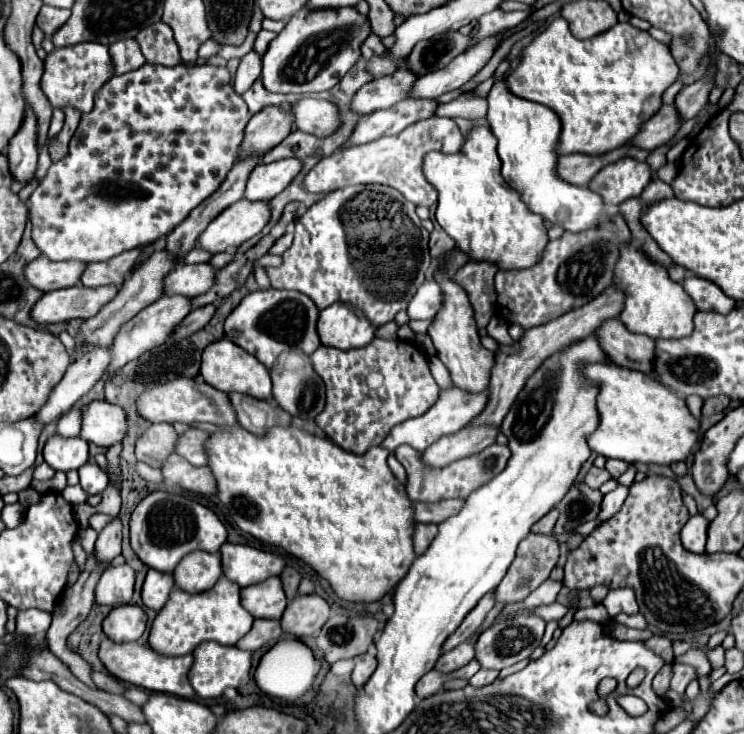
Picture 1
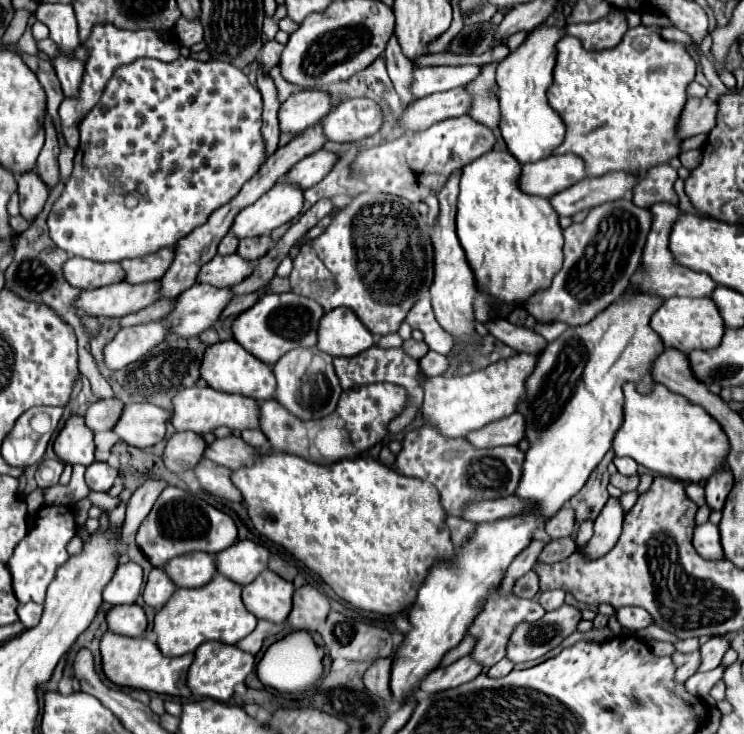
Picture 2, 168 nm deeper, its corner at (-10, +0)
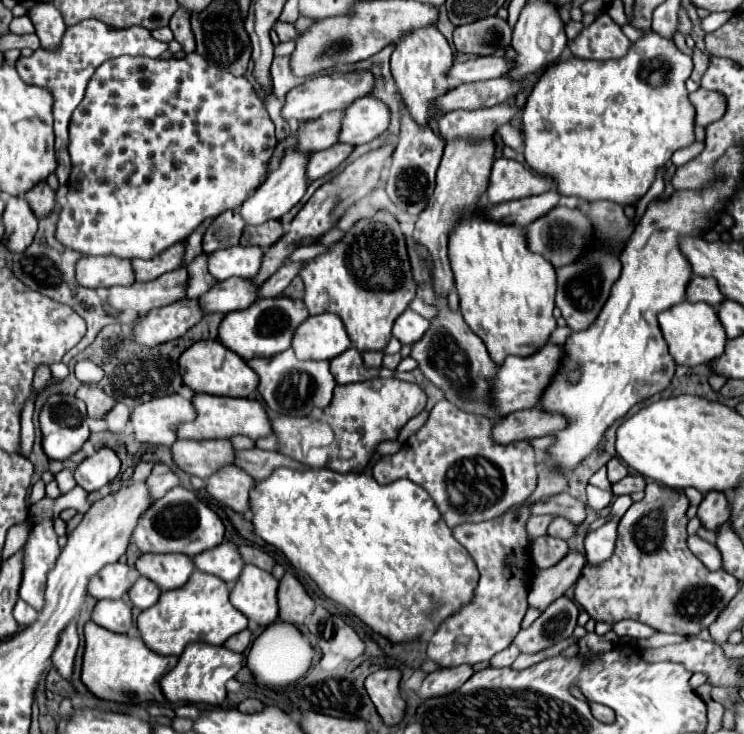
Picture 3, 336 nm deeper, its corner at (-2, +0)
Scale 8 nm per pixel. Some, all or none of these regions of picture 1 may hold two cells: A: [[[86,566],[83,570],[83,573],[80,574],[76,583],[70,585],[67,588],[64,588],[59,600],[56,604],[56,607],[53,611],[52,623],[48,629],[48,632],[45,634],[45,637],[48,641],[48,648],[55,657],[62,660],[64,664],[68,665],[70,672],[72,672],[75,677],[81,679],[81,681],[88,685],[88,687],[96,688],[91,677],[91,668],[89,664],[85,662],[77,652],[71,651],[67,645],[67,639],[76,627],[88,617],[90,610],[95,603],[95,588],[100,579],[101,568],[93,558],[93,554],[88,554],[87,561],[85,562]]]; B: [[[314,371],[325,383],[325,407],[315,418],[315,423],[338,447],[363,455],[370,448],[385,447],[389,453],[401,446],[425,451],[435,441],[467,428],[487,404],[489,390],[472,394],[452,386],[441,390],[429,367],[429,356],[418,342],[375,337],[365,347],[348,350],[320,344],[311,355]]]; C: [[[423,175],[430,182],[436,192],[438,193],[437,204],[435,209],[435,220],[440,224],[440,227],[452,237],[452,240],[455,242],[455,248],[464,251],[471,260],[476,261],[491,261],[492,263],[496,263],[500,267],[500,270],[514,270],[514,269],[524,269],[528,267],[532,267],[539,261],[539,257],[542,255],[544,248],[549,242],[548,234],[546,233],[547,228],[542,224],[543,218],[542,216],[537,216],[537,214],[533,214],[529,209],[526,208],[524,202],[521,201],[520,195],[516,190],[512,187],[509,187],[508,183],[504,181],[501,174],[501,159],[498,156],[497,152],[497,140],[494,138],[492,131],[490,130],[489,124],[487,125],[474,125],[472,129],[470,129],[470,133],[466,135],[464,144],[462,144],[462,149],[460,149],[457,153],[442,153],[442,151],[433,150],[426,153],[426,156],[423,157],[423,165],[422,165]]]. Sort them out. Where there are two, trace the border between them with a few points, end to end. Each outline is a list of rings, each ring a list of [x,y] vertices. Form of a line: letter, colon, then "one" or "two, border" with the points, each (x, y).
A: one
B: two, border (441, 390), (430, 408), (417, 416), (403, 419), (397, 423), (384, 437), (381, 445)
C: one

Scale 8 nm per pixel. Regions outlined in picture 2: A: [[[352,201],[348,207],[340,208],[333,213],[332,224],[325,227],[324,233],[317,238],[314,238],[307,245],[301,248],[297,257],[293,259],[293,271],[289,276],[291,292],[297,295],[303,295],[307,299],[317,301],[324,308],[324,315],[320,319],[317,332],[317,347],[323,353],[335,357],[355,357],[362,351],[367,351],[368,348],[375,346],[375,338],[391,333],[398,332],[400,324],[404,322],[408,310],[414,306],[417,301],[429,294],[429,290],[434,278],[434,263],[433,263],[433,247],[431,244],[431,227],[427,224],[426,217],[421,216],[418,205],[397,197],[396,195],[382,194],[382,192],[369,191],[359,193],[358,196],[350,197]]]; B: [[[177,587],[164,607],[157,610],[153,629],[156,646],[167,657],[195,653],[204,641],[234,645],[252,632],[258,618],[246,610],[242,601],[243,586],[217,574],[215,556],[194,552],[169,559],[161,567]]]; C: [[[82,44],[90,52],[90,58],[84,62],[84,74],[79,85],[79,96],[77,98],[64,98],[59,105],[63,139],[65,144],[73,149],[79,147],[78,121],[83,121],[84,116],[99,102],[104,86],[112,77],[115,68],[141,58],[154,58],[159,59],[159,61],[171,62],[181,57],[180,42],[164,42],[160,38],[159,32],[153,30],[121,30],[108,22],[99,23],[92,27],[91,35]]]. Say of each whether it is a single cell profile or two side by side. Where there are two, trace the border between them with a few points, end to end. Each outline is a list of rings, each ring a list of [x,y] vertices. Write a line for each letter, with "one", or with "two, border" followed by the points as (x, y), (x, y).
A: two, border (324, 312), (337, 306), (347, 306), (376, 336)
B: two, border (216, 573), (205, 585), (177, 588)
C: one

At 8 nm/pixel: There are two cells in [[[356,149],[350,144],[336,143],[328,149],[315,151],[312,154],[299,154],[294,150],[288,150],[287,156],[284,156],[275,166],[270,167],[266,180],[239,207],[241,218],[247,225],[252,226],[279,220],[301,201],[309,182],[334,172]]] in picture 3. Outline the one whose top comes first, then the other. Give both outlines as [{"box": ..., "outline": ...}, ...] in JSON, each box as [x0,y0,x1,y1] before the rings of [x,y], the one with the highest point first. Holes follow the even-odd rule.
[{"box":[305,143,356,182],"outline":[[[336,143],[328,149],[309,154],[308,164],[305,165],[307,182],[315,181],[334,172],[356,149],[350,144]]]},{"box":[239,150,309,226],"outline":[[[288,150],[287,156],[284,156],[275,166],[270,167],[266,180],[239,207],[240,216],[247,225],[256,226],[279,220],[301,201],[309,184],[305,178],[305,165],[308,164],[308,158],[309,154],[299,154],[294,150]]]}]

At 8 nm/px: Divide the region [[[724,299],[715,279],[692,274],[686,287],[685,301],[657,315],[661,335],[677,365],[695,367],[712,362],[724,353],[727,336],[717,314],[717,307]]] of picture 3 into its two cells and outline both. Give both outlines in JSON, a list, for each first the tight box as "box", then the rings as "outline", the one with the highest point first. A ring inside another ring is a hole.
[{"box":[686,274,724,308],"outline":[[[692,274],[686,287],[686,301],[689,301],[689,303],[709,303],[712,307],[717,308],[724,299],[715,279]]]},{"box":[657,301,726,367],"outline":[[[682,301],[660,312],[657,315],[657,323],[659,323],[661,335],[664,336],[670,356],[677,365],[695,367],[701,363],[706,364],[725,351],[726,332],[718,318],[717,308],[709,303]]]}]

